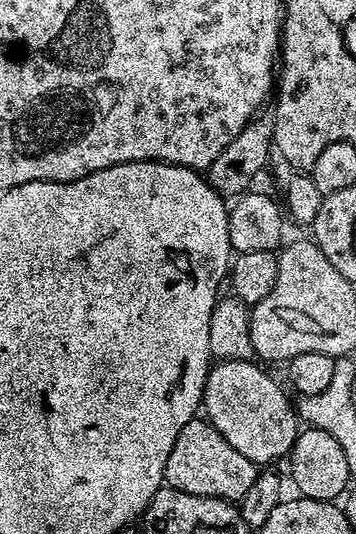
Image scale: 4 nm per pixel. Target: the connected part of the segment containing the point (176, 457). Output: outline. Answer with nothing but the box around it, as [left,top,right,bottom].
[165,417,259,501]

